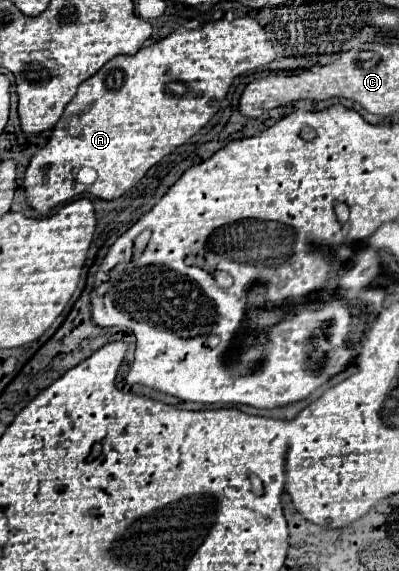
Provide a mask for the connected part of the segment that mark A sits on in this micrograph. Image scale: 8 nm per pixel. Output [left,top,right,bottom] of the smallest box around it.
[23,16,275,214]

